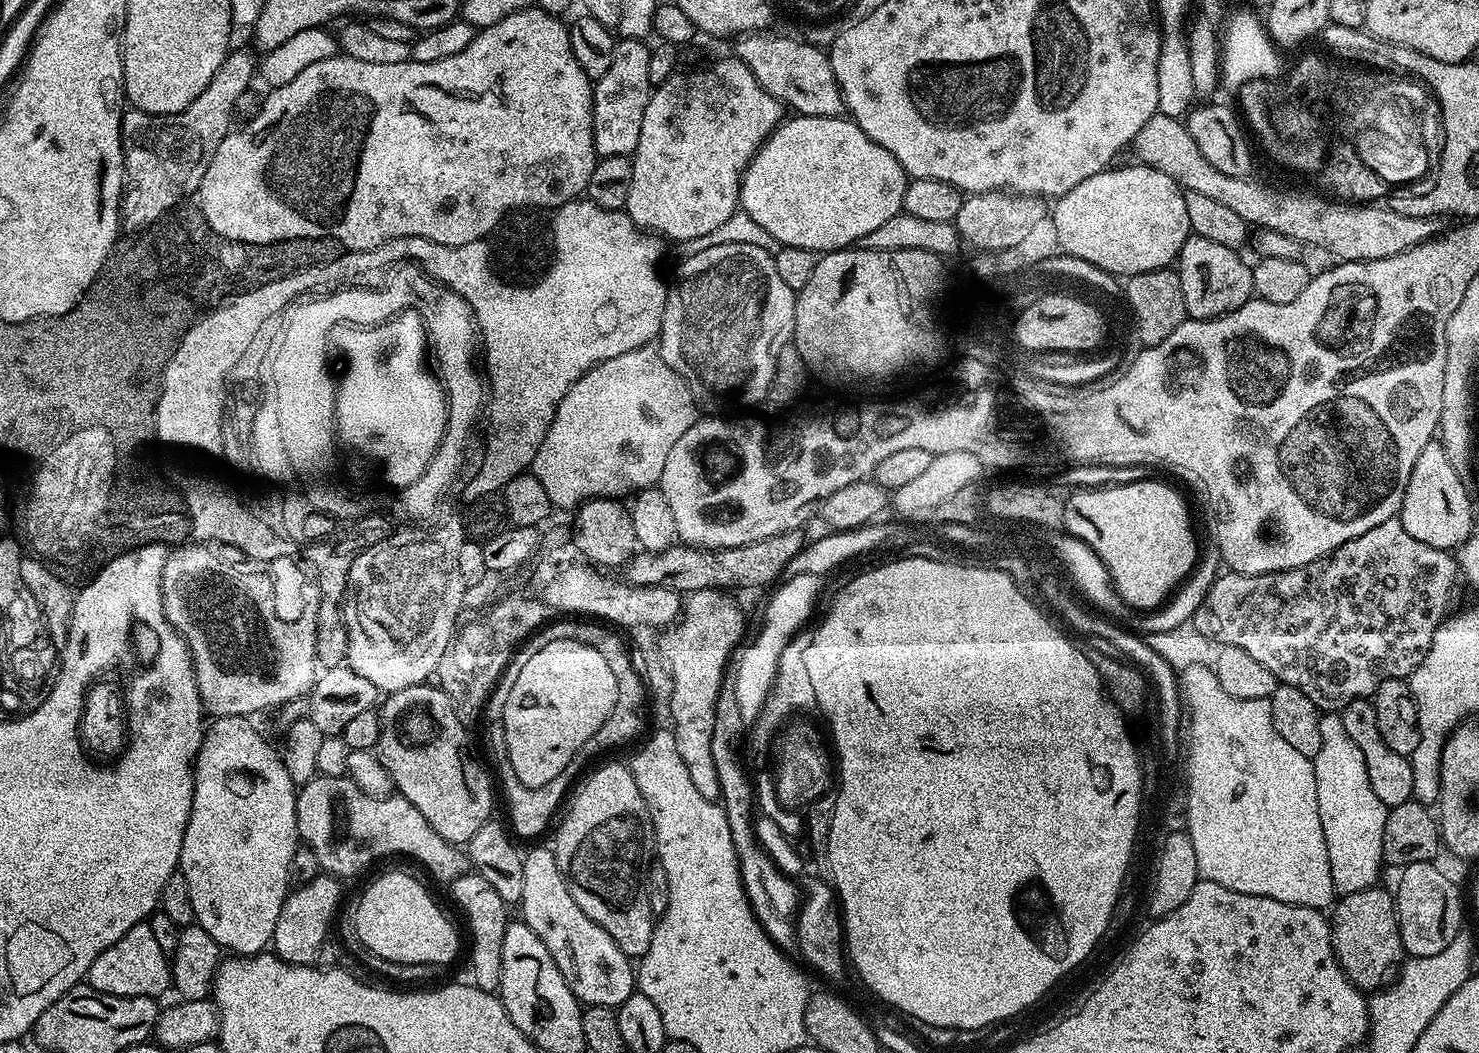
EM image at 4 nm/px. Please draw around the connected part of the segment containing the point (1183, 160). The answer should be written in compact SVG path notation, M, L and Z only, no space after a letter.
M1161 114L1152 116L1132 139L1130 152L1140 159L1137 161L1143 167L1153 168L1174 178L1174 182L1185 192L1206 194L1206 198L1222 202L1222 206L1234 210L1234 214L1238 214L1238 218L1245 220L1248 225L1286 234L1286 237L1304 246L1313 244L1316 248L1325 248L1330 255L1340 256L1336 258L1344 262L1394 258L1394 254L1402 254L1431 240L1441 231L1441 221L1430 216L1410 218L1398 214L1393 208L1379 208L1371 202L1341 202L1324 194L1315 196L1312 192L1295 192L1292 188L1267 188L1253 178L1222 174L1222 170L1214 170L1214 166L1206 162L1187 123L1180 118Z

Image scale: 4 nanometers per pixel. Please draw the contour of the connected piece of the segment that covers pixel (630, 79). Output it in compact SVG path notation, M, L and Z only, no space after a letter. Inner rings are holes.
M617 39L610 70L594 82L592 89L592 130L597 157L631 157L638 146L638 134L642 134L642 114L646 114L653 84L648 81L650 48L642 40Z

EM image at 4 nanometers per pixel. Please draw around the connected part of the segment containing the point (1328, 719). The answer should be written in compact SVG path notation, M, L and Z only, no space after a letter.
M1324 714L1320 717L1320 737L1322 746L1314 757L1314 778L1318 794L1318 818L1322 822L1322 834L1326 838L1326 850L1330 858L1330 878L1334 878L1334 886L1340 896L1349 896L1358 890L1366 890L1377 883L1380 868L1384 864L1382 854L1382 834L1386 830L1388 807L1374 794L1374 786L1370 784L1370 774L1366 766L1366 758L1357 744L1346 734L1346 726L1342 726L1339 714Z

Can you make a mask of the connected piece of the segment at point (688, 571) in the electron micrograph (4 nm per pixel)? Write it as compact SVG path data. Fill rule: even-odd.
M786 530L782 534L774 534L770 538L762 538L762 542L750 542L746 546L733 548L693 548L691 544L677 542L673 548L661 552L637 551L623 569L622 576L636 588L669 588L681 594L691 594L698 590L736 590L732 588L764 588L767 584L775 585L783 577L786 565L794 554L798 554L806 543L805 533L800 530Z

